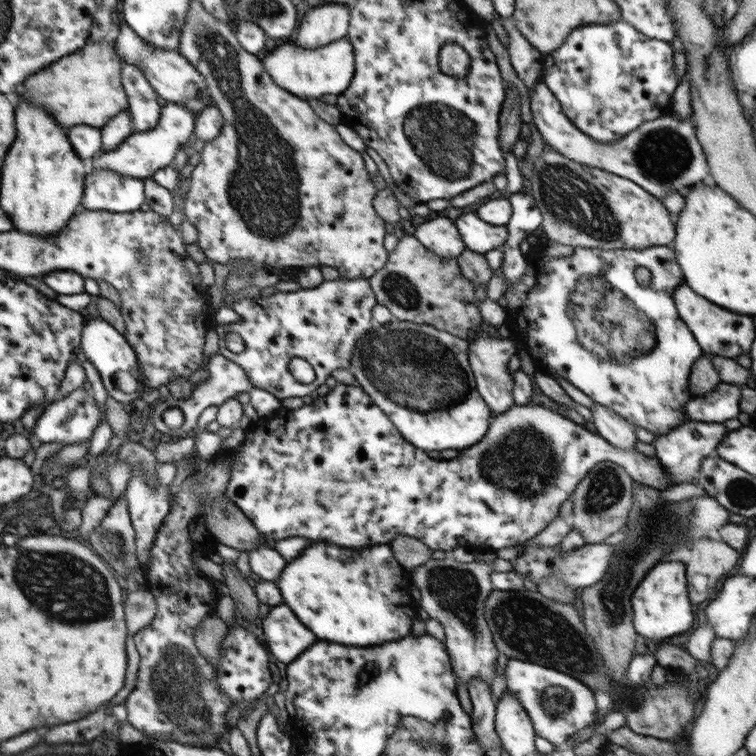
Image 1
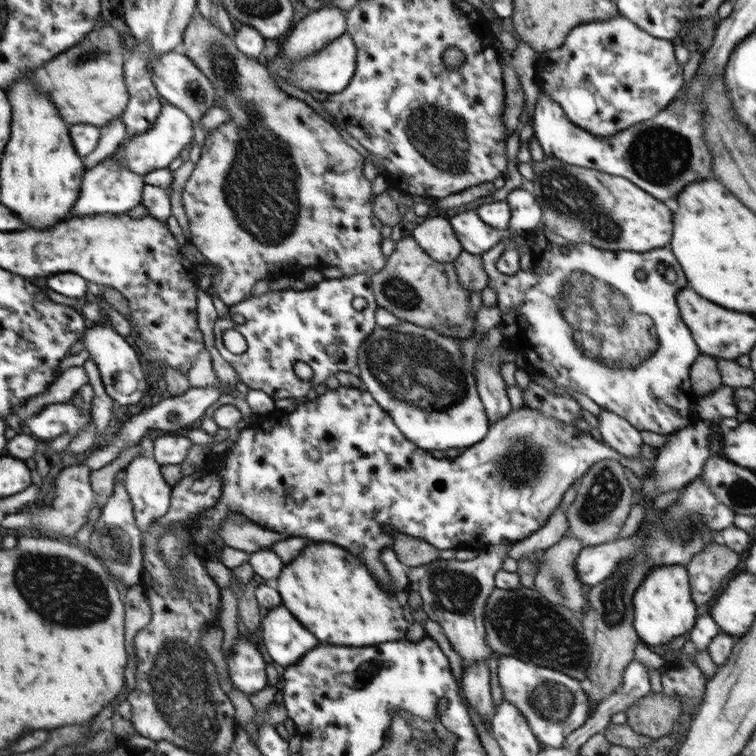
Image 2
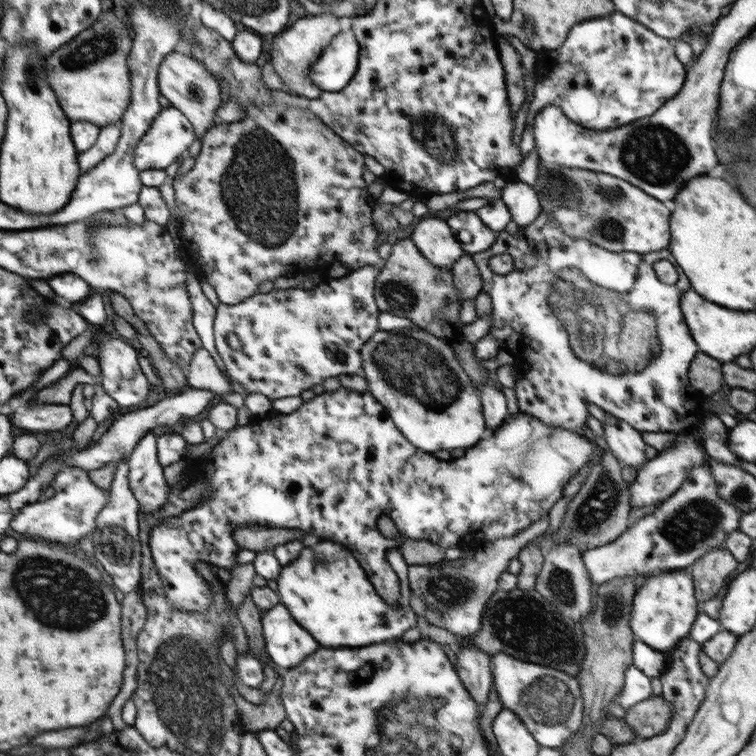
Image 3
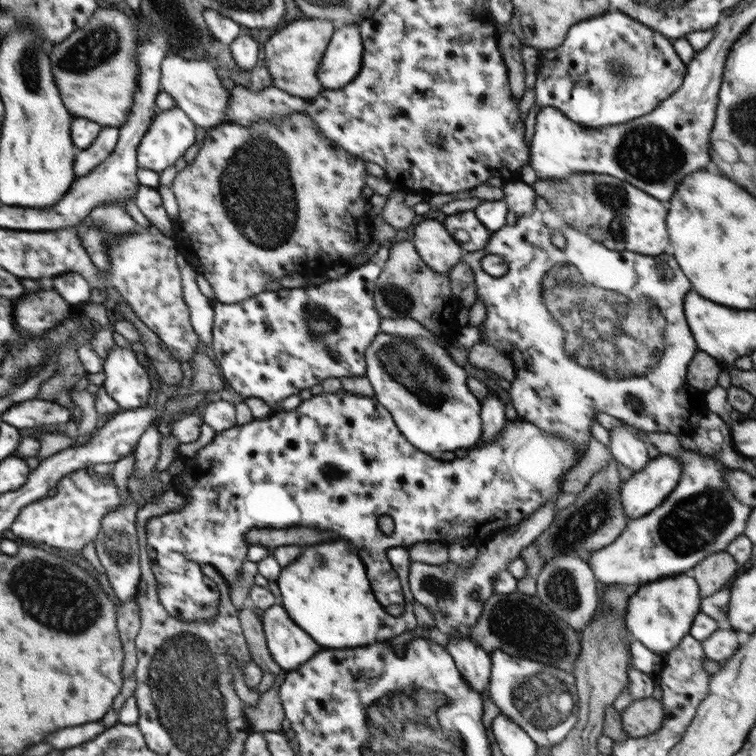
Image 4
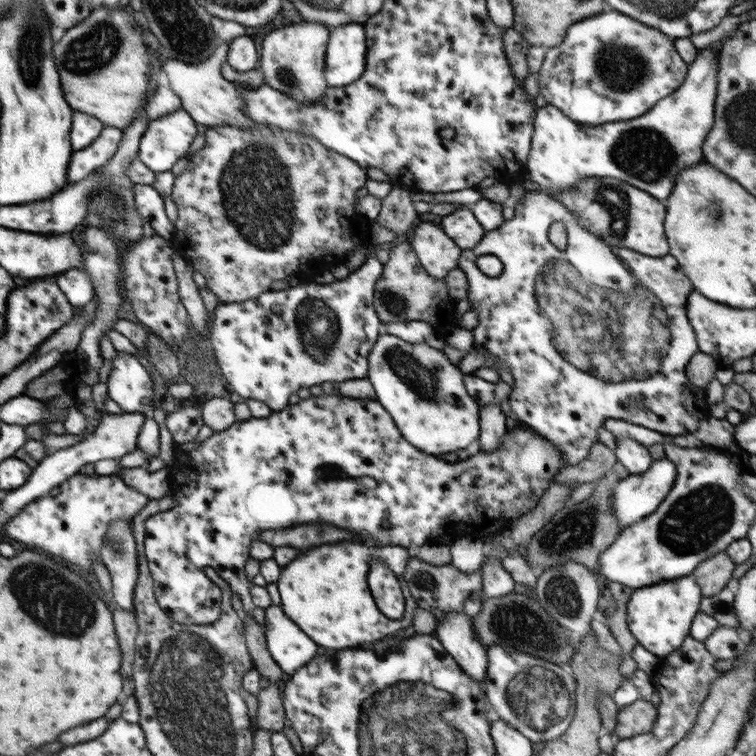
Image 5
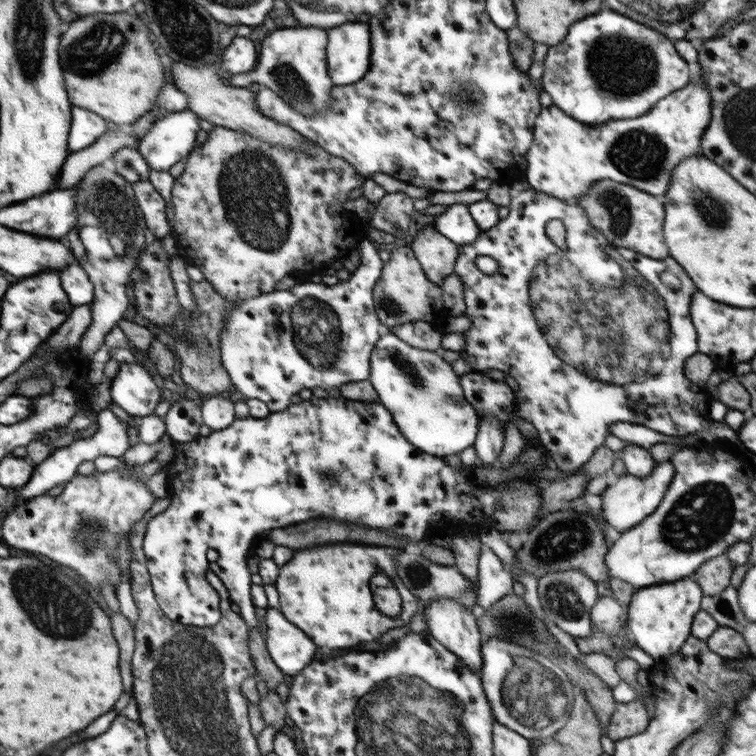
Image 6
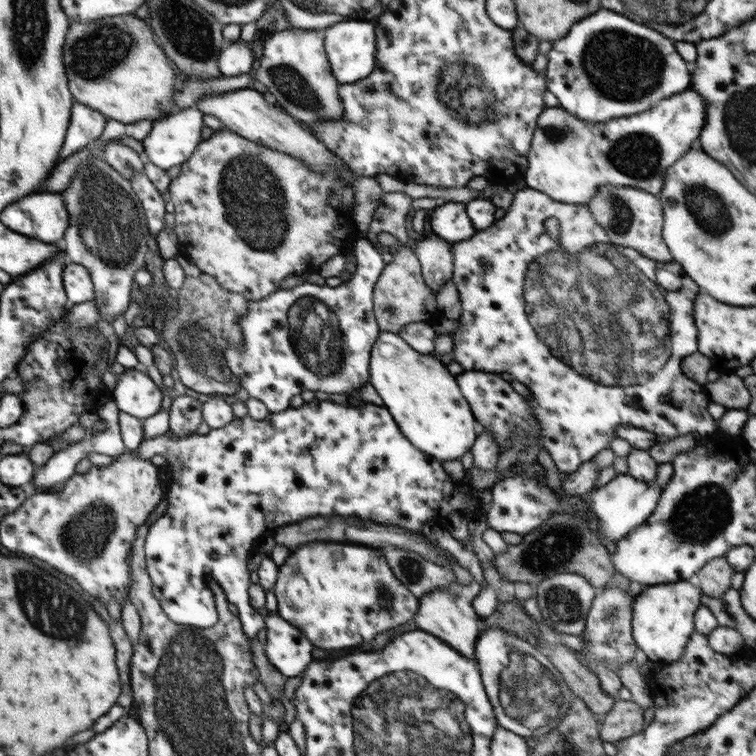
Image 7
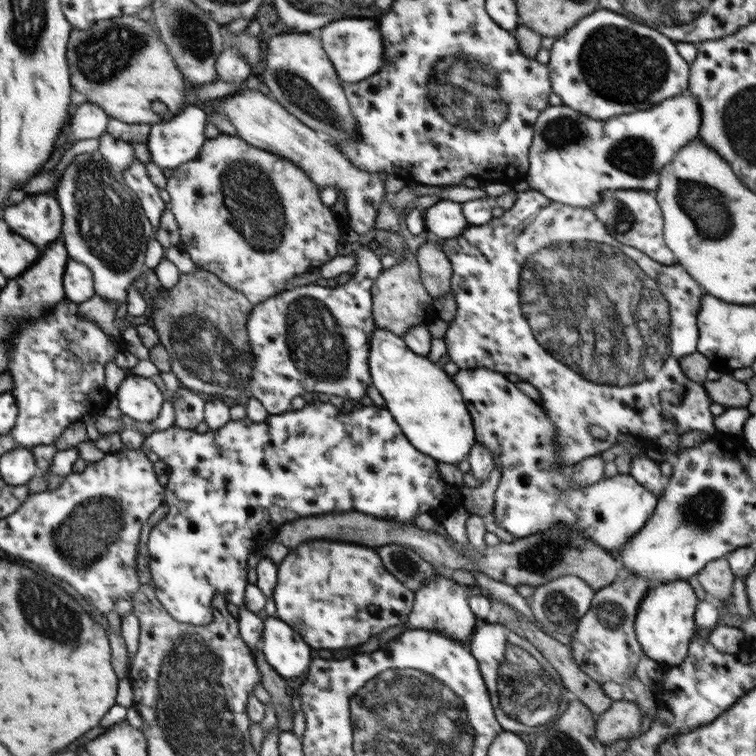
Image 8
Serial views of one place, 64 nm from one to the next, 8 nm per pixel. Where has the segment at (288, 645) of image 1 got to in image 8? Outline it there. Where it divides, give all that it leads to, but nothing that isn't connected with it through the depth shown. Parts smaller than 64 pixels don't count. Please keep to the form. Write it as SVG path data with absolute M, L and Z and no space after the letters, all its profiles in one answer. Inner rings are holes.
M270 616L264 621L260 649L267 664L282 678L295 679L308 673L311 646L278 617Z

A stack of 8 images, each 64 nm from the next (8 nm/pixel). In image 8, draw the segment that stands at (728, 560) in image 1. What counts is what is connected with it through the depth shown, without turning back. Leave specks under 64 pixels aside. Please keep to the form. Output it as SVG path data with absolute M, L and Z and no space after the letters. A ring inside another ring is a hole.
M726 556L710 561L697 577L710 599L726 600L732 595L735 574Z

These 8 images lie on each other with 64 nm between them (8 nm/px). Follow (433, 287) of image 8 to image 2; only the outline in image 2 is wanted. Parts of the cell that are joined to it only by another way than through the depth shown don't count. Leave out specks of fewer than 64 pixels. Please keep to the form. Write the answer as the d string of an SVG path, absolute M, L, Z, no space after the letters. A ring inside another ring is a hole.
M442 217L428 218L413 229L414 241L436 262L454 262L463 252L449 220Z

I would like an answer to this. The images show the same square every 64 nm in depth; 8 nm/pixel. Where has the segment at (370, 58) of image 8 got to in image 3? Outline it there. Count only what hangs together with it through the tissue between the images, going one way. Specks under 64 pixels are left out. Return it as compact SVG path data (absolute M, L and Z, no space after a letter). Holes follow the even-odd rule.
M352 29L338 32L310 68L310 79L323 91L338 92L358 70L360 45Z

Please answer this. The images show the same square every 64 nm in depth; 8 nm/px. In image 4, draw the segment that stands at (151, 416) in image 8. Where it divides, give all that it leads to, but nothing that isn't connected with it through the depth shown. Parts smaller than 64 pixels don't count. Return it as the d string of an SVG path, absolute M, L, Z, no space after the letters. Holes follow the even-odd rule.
M114 344L103 361L106 378L102 386L122 410L147 408L153 387L146 369L136 359L134 348Z

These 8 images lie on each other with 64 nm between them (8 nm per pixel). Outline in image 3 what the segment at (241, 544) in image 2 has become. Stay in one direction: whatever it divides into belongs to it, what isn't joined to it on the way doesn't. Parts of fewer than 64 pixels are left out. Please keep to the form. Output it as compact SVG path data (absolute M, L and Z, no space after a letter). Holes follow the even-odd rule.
M255 524L244 525L244 528L236 528L234 532L234 541L243 549L255 550L257 552L267 551L273 554L275 546L300 540L308 536L306 532L298 529L281 529L281 528L262 528Z

